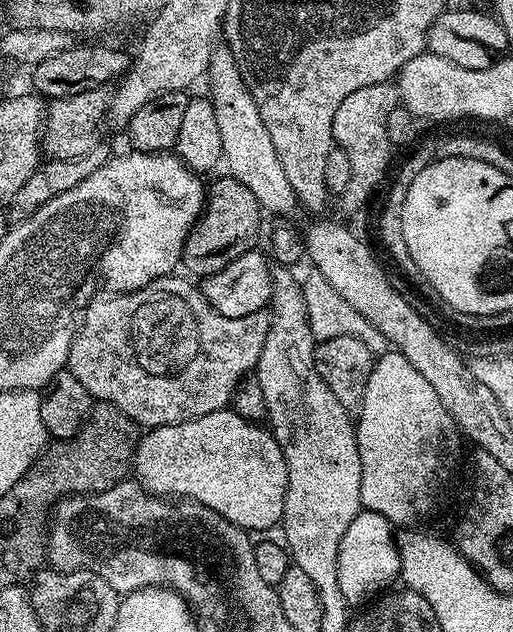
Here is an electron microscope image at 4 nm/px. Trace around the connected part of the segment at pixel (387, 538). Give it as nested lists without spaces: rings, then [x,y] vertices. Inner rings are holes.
[[[364,511],[355,516],[339,547],[339,589],[347,598],[348,605],[355,606],[355,604],[361,603],[363,596],[378,597],[380,595],[379,588],[386,589],[388,587],[388,585],[386,586],[387,580],[396,579],[399,571],[400,557],[397,555],[396,529],[388,524],[384,516],[379,516],[376,512]]]

